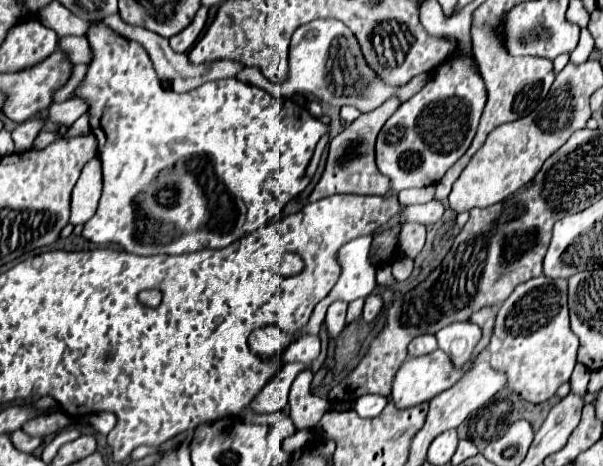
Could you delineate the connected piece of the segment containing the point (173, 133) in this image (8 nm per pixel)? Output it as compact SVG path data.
M97 25L89 31L89 43L93 47L95 57L89 63L87 77L79 89L79 97L89 103L87 113L91 115L91 133L99 141L99 159L103 163L103 199L99 201L97 213L83 225L83 233L81 233L83 239L87 239L95 245L115 243L135 255L181 255L181 253L209 249L209 247L223 249L223 247L229 247L231 243L235 243L237 239L243 239L245 235L253 233L255 229L263 227L273 217L277 217L277 213L281 213L281 209L311 183L311 177L305 175L305 169L313 157L313 151L315 151L319 139L329 131L329 125L327 125L327 121L323 123L323 119L311 117L311 113L303 105L299 105L291 99L285 99L285 101L275 99L259 87L241 83L233 77L223 77L223 61L231 61L226 59L210 62L207 83L179 95L173 89L165 90L161 87L161 83L155 75L153 63L149 61L149 55L145 55L145 49L141 49L141 45L137 45L133 41L125 41L123 37L117 37L111 29L103 27L103 25Z

